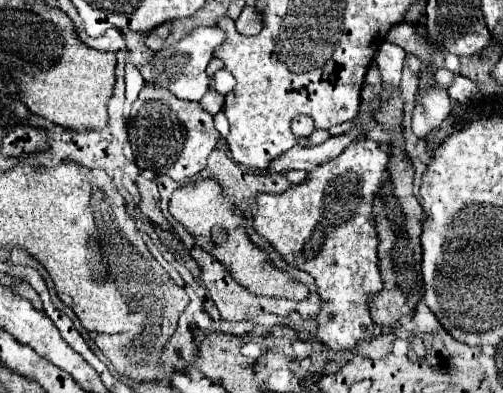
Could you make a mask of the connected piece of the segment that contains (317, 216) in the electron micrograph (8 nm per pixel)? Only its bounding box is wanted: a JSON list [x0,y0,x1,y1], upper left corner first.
[253,138,389,350]

